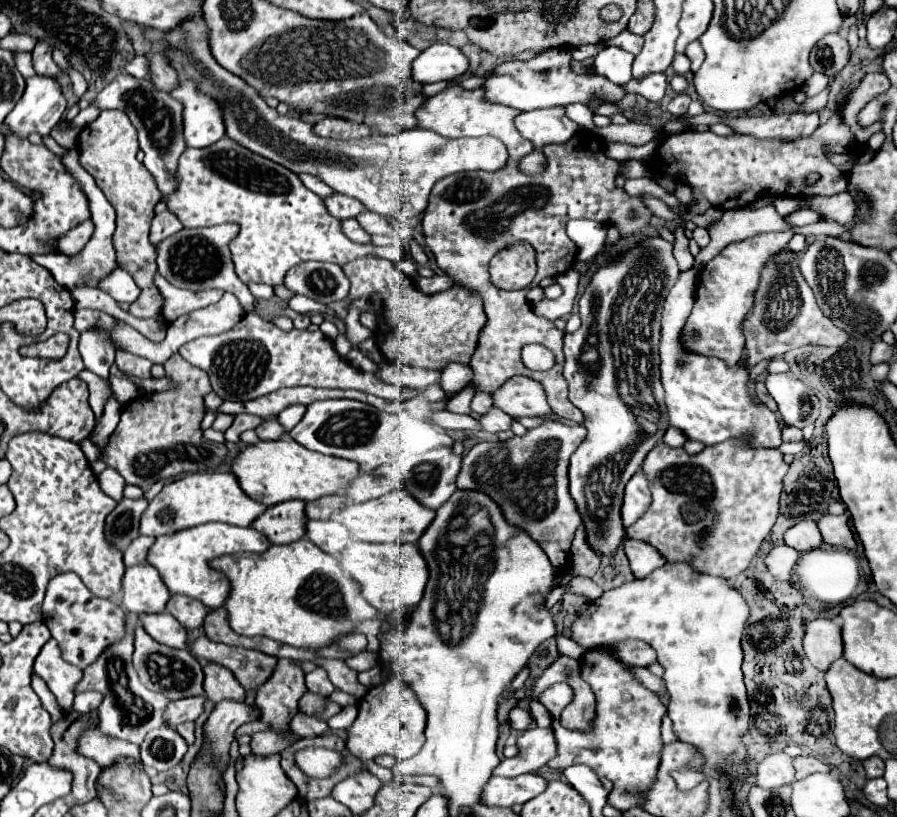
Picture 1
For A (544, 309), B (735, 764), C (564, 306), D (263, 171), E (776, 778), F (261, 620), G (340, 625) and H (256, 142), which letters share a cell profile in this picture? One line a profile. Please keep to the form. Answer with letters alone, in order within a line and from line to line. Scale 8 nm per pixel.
A C
B
D
E
F G
H

